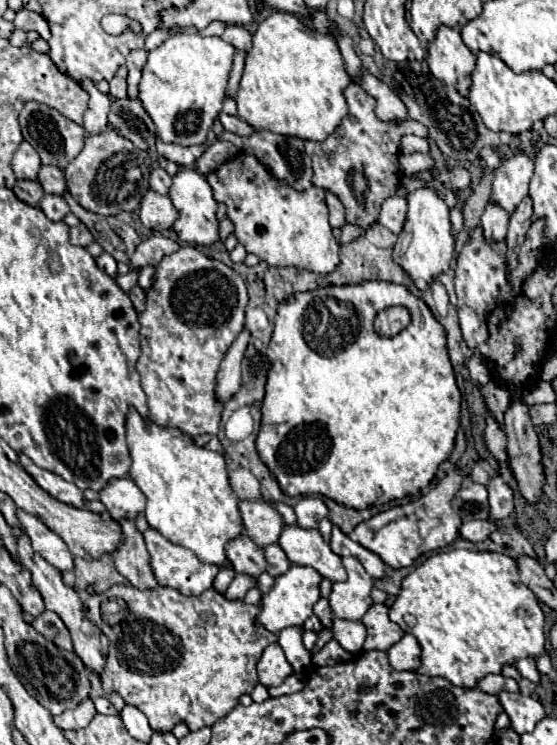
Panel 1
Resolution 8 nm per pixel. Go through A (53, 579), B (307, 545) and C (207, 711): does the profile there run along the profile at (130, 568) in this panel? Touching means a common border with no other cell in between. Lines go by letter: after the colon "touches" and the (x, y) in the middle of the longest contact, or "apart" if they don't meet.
A: apart
B: apart
C: touches (141, 588)

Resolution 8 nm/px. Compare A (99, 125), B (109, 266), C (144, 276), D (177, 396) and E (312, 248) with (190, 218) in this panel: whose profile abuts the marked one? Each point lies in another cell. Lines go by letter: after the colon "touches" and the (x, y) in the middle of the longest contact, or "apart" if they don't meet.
A: apart
B: apart
C: apart
D: touches (196, 246)
E: touches (211, 190)

